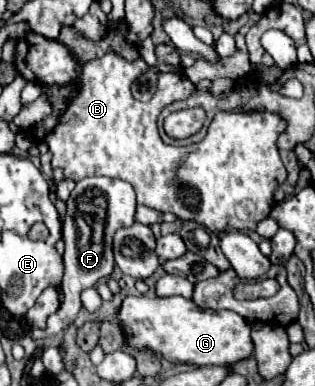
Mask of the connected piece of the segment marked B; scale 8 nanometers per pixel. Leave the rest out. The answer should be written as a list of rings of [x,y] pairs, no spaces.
[[[28,31],[22,39],[16,43],[16,69],[22,77],[26,77],[30,83],[38,85],[56,85],[56,87],[72,87],[78,81],[78,89],[74,95],[68,97],[68,105],[64,113],[58,119],[58,125],[50,133],[50,153],[52,153],[52,167],[62,169],[66,179],[80,181],[84,177],[92,175],[104,175],[104,177],[120,177],[128,181],[136,194],[136,201],[140,205],[152,207],[162,213],[172,213],[178,219],[184,221],[196,221],[208,227],[210,231],[222,233],[226,229],[256,229],[258,221],[268,217],[272,203],[274,203],[274,191],[278,185],[286,181],[286,169],[278,155],[276,139],[286,129],[286,121],[280,117],[280,113],[226,113],[218,111],[206,129],[206,137],[200,143],[192,143],[188,147],[184,145],[164,145],[156,119],[160,111],[182,99],[188,99],[196,93],[196,87],[190,83],[188,77],[180,73],[160,73],[158,77],[158,89],[154,97],[146,103],[136,101],[132,97],[132,83],[138,79],[139,72],[149,70],[149,65],[143,60],[126,61],[122,55],[106,53],[100,59],[92,59],[86,63],[78,63],[76,57],[68,51],[66,45],[46,39],[44,35],[38,35],[34,31]]]

